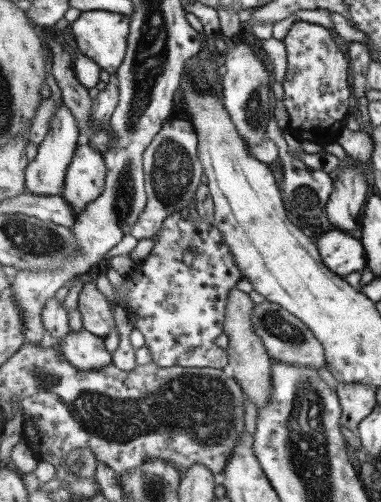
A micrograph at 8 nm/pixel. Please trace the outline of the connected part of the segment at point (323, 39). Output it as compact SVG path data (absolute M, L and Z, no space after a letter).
M295 21L283 40L287 52L287 71L283 82L283 103L289 114L287 129L290 134L299 141L315 142L322 148L331 142L337 142L337 136L345 128L346 119L351 114L349 108L352 87L349 86L350 64L345 59L345 53L341 52L331 36L331 32L320 26L306 21Z

